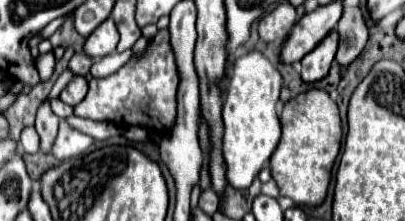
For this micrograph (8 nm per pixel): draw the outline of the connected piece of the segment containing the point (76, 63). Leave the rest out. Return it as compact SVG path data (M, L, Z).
M75 53L73 57L71 57L71 61L69 61L69 69L75 73L75 75L87 75L89 73L89 69L91 69L91 65L93 65L93 57L89 57L87 53Z

